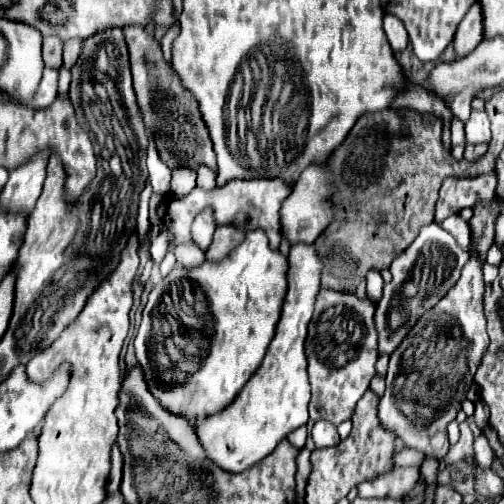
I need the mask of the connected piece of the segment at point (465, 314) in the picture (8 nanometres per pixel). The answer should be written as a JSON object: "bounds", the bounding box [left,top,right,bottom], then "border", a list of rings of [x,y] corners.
{"bounds":[378,242,490,460],"border":[[[470,242],[468,252],[470,260],[462,268],[456,286],[416,322],[410,334],[392,352],[386,374],[386,392],[378,406],[382,426],[394,430],[408,448],[422,450],[436,460],[444,460],[450,450],[446,426],[456,418],[460,402],[466,398],[490,342],[482,312],[484,262],[478,258],[474,242]]]}

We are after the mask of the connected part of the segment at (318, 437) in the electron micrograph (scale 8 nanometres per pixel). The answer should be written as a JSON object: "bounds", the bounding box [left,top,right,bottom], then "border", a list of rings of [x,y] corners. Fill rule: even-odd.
{"bounds":[312,420,340,448],"border":[[[318,420],[312,428],[312,440],[314,440],[316,448],[326,448],[326,446],[336,446],[340,442],[340,436],[338,436],[338,430],[334,424]]]}

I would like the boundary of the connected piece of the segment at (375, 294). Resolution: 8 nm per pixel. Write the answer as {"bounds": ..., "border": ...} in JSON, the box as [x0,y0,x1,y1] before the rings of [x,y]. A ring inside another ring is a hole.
{"bounds":[366,270,384,302],"border":[[[370,270],[368,276],[366,276],[366,280],[368,280],[368,286],[366,286],[368,298],[372,302],[378,302],[382,298],[382,288],[384,288],[384,280],[382,280],[380,272],[378,270]]]}

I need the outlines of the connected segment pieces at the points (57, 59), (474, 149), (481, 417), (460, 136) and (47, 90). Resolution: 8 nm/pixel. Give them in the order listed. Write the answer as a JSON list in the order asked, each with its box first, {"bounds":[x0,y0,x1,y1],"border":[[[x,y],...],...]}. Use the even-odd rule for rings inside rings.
[{"bounds":[44,36,64,68],"border":[[[46,36],[44,38],[44,62],[50,68],[60,68],[62,66],[62,48],[64,48],[64,40],[62,38],[54,38],[54,36]]]},{"bounds":[464,144,488,162],"border":[[[466,144],[464,158],[470,160],[470,162],[474,162],[474,160],[478,160],[480,156],[484,156],[486,148],[488,148],[488,144]]]},{"bounds":[474,400,488,428],"border":[[[478,400],[476,402],[476,412],[474,412],[474,420],[476,420],[476,424],[478,424],[478,428],[484,428],[486,424],[488,424],[488,406],[482,402],[482,400]]]},{"bounds":[452,118,464,146],"border":[[[452,118],[452,146],[460,146],[464,142],[464,124],[458,118]]]},{"bounds":[30,68,58,108],"border":[[[46,68],[44,78],[42,78],[42,82],[38,86],[38,92],[36,92],[34,100],[30,102],[30,106],[46,108],[56,100],[56,96],[58,96],[58,70]]]}]

